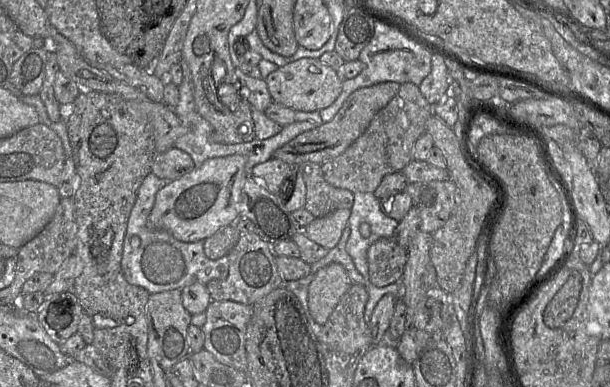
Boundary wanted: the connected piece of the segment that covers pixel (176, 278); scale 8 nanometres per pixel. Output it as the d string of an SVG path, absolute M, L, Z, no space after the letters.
M151 172L145 177L131 211L124 240L123 274L130 284L144 288L149 294L182 290L194 283L206 285L212 280L225 279L229 272L228 256L209 259L204 252L204 241L182 242L167 231L150 227L149 216L156 195L167 182Z

